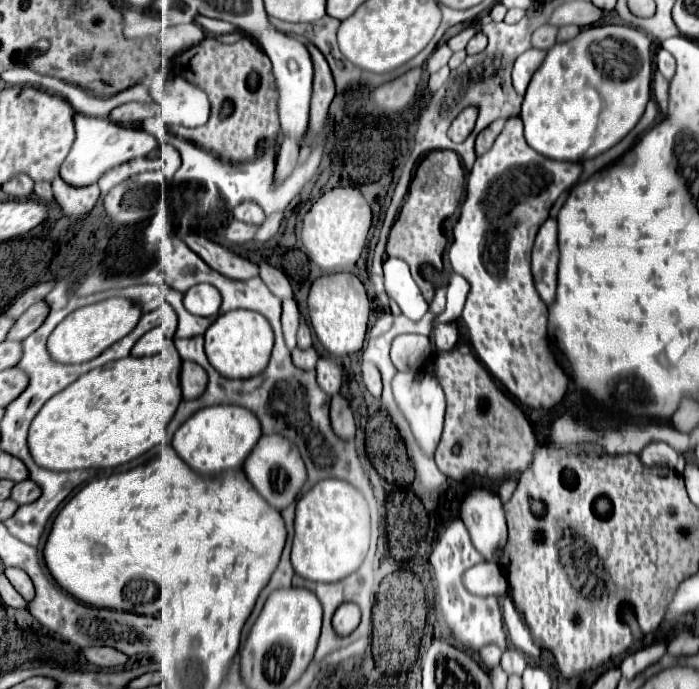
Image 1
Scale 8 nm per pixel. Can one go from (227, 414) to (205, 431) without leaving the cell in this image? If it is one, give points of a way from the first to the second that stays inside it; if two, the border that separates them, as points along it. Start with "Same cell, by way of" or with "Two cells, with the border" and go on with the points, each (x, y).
Same cell, by way of (212, 428)

